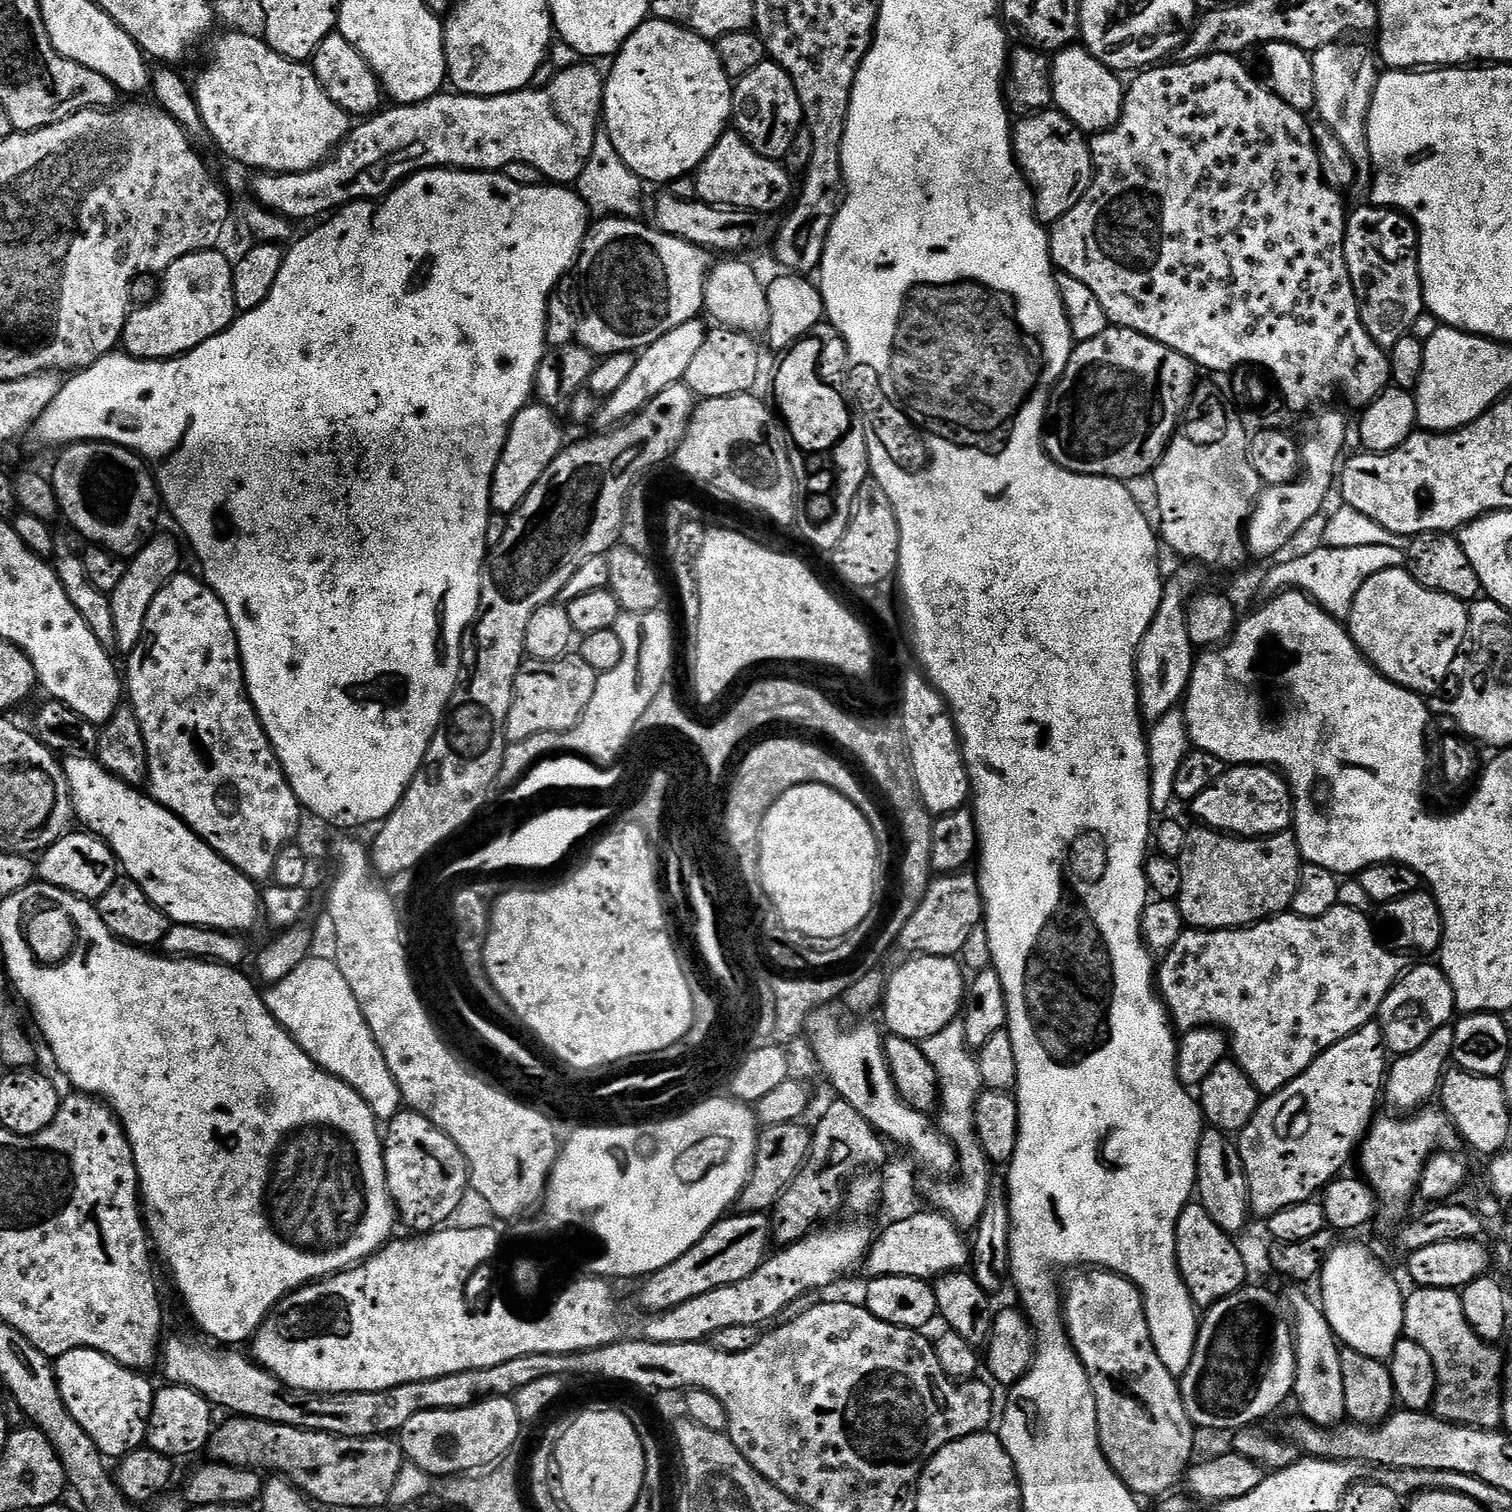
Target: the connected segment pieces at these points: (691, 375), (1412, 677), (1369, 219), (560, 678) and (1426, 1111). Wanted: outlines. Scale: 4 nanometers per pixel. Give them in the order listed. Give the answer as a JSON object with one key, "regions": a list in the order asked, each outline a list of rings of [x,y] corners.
{"regions":[[[[716,326],[705,335],[702,346],[694,353],[686,369],[683,384],[700,400],[742,396],[753,391],[760,376],[760,352],[751,335],[732,328]]],[[[1391,568],[1374,574],[1358,590],[1346,627],[1360,653],[1387,680],[1412,692],[1429,694],[1443,686],[1460,647],[1465,647],[1468,608],[1463,600],[1424,588],[1404,568]]],[[[1367,206],[1348,212],[1348,225],[1344,228],[1344,257],[1356,291],[1360,317],[1374,342],[1385,350],[1394,346],[1398,338],[1409,335],[1418,317],[1426,311],[1424,288],[1420,284],[1420,250],[1418,233],[1411,221],[1399,211],[1387,206]]],[[[565,658],[550,662],[525,659],[524,665],[518,670],[518,678],[514,678],[514,694],[510,702],[510,714],[506,718],[504,727],[505,737],[511,743],[517,744],[534,734],[569,732],[582,718],[586,706],[590,706],[590,698],[594,698],[597,675],[594,666],[589,666],[586,661],[579,658]]],[[[1425,1106],[1403,1118],[1396,1114],[1388,1115],[1392,1116],[1382,1117],[1383,1115],[1381,1115],[1379,1118],[1373,1119],[1362,1143],[1359,1145],[1358,1160],[1360,1156],[1360,1168],[1364,1171],[1362,1173],[1363,1179],[1372,1187],[1372,1191],[1381,1201],[1404,1202],[1411,1196],[1417,1195],[1420,1187],[1420,1175],[1429,1158],[1441,1150],[1455,1149],[1454,1146],[1458,1144],[1458,1137],[1456,1128],[1452,1125],[1448,1115],[1436,1106]]]]}

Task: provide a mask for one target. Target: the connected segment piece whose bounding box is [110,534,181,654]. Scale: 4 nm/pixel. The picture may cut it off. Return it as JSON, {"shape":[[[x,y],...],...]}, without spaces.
{"shape":[[[153,535],[138,555],[127,561],[128,569],[122,582],[110,593],[112,609],[114,610],[114,634],[116,648],[127,654],[138,646],[146,626],[146,614],[150,610],[150,602],[158,598],[158,590],[166,586],[181,571],[180,544],[172,536]]]}

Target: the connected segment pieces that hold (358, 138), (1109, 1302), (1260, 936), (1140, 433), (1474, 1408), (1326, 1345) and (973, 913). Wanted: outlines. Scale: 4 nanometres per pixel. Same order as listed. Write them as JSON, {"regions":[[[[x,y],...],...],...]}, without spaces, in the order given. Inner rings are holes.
{"regions":[[[[579,62],[569,68],[562,68],[557,71],[556,76],[544,88],[535,88],[532,86],[521,88],[519,92],[507,92],[501,96],[465,96],[463,94],[437,94],[430,99],[422,101],[421,104],[396,104],[395,106],[385,107],[375,114],[367,117],[363,122],[357,123],[348,137],[340,143],[340,147],[316,168],[311,168],[308,172],[262,172],[253,175],[252,192],[256,195],[255,203],[259,207],[267,208],[270,212],[277,212],[279,216],[287,216],[289,221],[312,220],[315,216],[319,218],[327,217],[344,207],[345,204],[355,204],[358,200],[379,201],[388,195],[393,188],[402,180],[407,180],[415,172],[425,172],[427,168],[447,168],[449,170],[467,170],[470,172],[495,172],[502,170],[510,162],[526,162],[534,166],[543,174],[545,181],[555,182],[560,186],[568,186],[577,181],[582,174],[583,167],[586,166],[587,159],[591,156],[594,147],[595,136],[602,124],[602,109],[604,107],[604,81],[605,77],[600,76],[600,72],[595,68],[595,63]]],[[[1089,1267],[1069,1276],[1072,1277],[1068,1280],[1068,1288],[1066,1284],[1062,1292],[1062,1319],[1068,1329],[1072,1348],[1080,1355],[1092,1387],[1100,1448],[1116,1477],[1130,1489],[1133,1496],[1163,1498],[1175,1489],[1172,1487],[1179,1480],[1181,1483],[1185,1479],[1194,1460],[1192,1447],[1196,1444],[1198,1432],[1186,1414],[1177,1377],[1170,1374],[1162,1358],[1158,1358],[1155,1352],[1141,1291],[1132,1281],[1106,1268]]],[[[1337,903],[1335,908],[1322,914],[1316,920],[1302,918],[1295,914],[1281,914],[1270,916],[1267,920],[1262,920],[1247,928],[1185,930],[1178,938],[1178,942],[1174,942],[1170,951],[1163,953],[1161,960],[1164,961],[1161,964],[1159,961],[1158,964],[1158,995],[1163,1000],[1173,1025],[1181,1033],[1189,1032],[1191,1028],[1219,1028],[1227,1037],[1231,1059],[1236,1061],[1249,1082],[1261,1094],[1271,1094],[1282,1090],[1294,1078],[1298,1078],[1298,1074],[1306,1071],[1316,1061],[1317,1056],[1330,1050],[1330,1046],[1342,1042],[1342,1038],[1354,1034],[1362,1026],[1373,1023],[1380,1015],[1380,1007],[1386,994],[1396,985],[1396,981],[1400,979],[1406,968],[1405,957],[1389,950],[1378,939],[1373,921],[1365,913],[1347,908],[1342,903]]],[[[1110,326],[1106,330],[1102,330],[1102,334],[1098,334],[1098,338],[1079,341],[1073,347],[1070,354],[1070,362],[1066,366],[1062,378],[1058,381],[1055,388],[1053,388],[1052,397],[1048,403],[1048,415],[1044,422],[1043,438],[1044,449],[1048,451],[1048,457],[1058,466],[1062,466],[1066,470],[1077,472],[1083,476],[1105,476],[1111,480],[1133,482],[1132,480],[1146,475],[1147,472],[1148,475],[1155,473],[1161,458],[1164,456],[1164,451],[1167,450],[1168,444],[1172,440],[1172,435],[1176,432],[1186,409],[1189,407],[1188,395],[1196,388],[1196,375],[1198,375],[1198,369],[1190,358],[1186,358],[1182,354],[1170,350],[1165,344],[1154,342],[1149,336],[1143,336],[1129,328]]],[[[1416,1288],[1404,1301],[1404,1332],[1407,1339],[1418,1342],[1434,1362],[1436,1398],[1440,1419],[1471,1428],[1501,1427],[1504,1419],[1502,1403],[1502,1359],[1499,1347],[1478,1338],[1466,1322],[1460,1292],[1450,1288]]],[[[1296,1292],[1292,1296],[1290,1320],[1294,1325],[1294,1343],[1296,1346],[1296,1381],[1292,1390],[1294,1400],[1300,1403],[1299,1415],[1310,1422],[1314,1422],[1317,1428],[1331,1428],[1341,1423],[1346,1416],[1346,1390],[1342,1386],[1342,1362],[1340,1361],[1341,1345],[1336,1339],[1330,1322],[1324,1317],[1323,1307],[1315,1299],[1313,1300],[1307,1300],[1300,1292]]],[[[971,871],[949,872],[940,874],[929,884],[918,910],[906,922],[898,941],[898,948],[908,952],[904,954],[919,954],[921,956],[951,956],[959,957],[966,946],[966,938],[973,933],[974,928],[982,924],[984,918],[984,899],[980,893],[980,881]]]]}

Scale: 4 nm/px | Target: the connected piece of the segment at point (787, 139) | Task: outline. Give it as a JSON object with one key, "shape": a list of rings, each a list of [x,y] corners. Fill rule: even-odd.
{"shape":[[[766,62],[735,81],[731,123],[740,137],[762,154],[762,158],[783,161],[786,150],[790,150],[790,145],[794,143],[794,134],[804,127],[802,102],[798,102],[798,90],[794,90],[790,74],[782,70],[782,66]]]}

